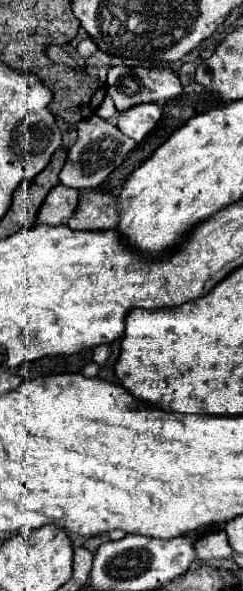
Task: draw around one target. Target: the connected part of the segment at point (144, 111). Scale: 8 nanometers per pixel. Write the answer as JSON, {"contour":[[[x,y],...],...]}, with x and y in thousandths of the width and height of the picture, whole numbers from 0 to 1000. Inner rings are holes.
{"contour":[[[638,173],[613,176],[564,176],[514,190],[490,190],[490,220],[547,234],[556,240],[580,240],[654,206],[663,186]]]}

